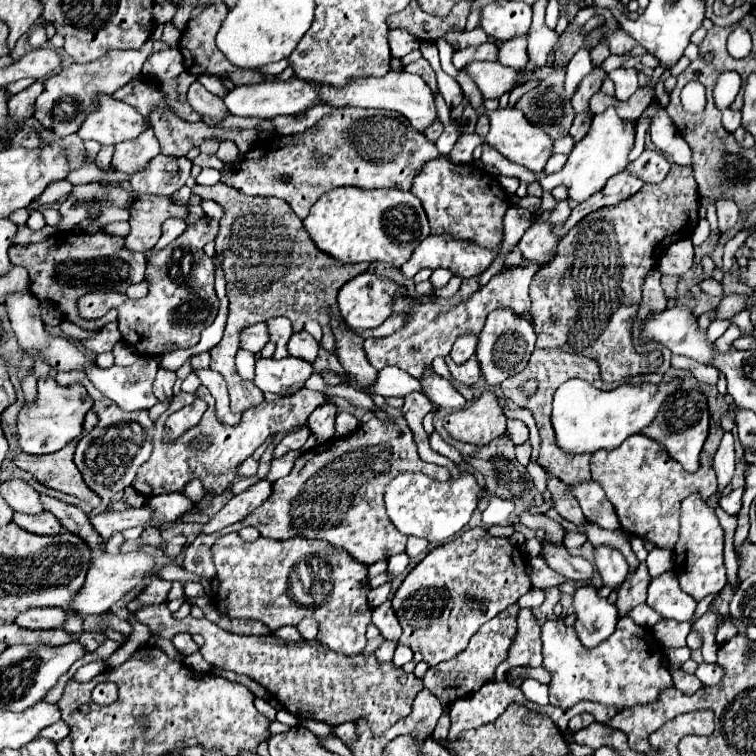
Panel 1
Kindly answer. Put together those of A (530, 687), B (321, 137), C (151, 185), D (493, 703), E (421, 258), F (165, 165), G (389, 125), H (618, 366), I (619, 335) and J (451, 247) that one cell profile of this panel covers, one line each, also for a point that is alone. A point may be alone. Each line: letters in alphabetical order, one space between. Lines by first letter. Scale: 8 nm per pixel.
A
B G
C F
D
E J
H I

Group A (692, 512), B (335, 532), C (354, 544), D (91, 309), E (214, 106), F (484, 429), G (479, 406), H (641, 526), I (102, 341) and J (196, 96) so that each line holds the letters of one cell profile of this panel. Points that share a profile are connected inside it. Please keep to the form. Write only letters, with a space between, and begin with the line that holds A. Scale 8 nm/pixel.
A
B C
D
E J
F G
H
I

